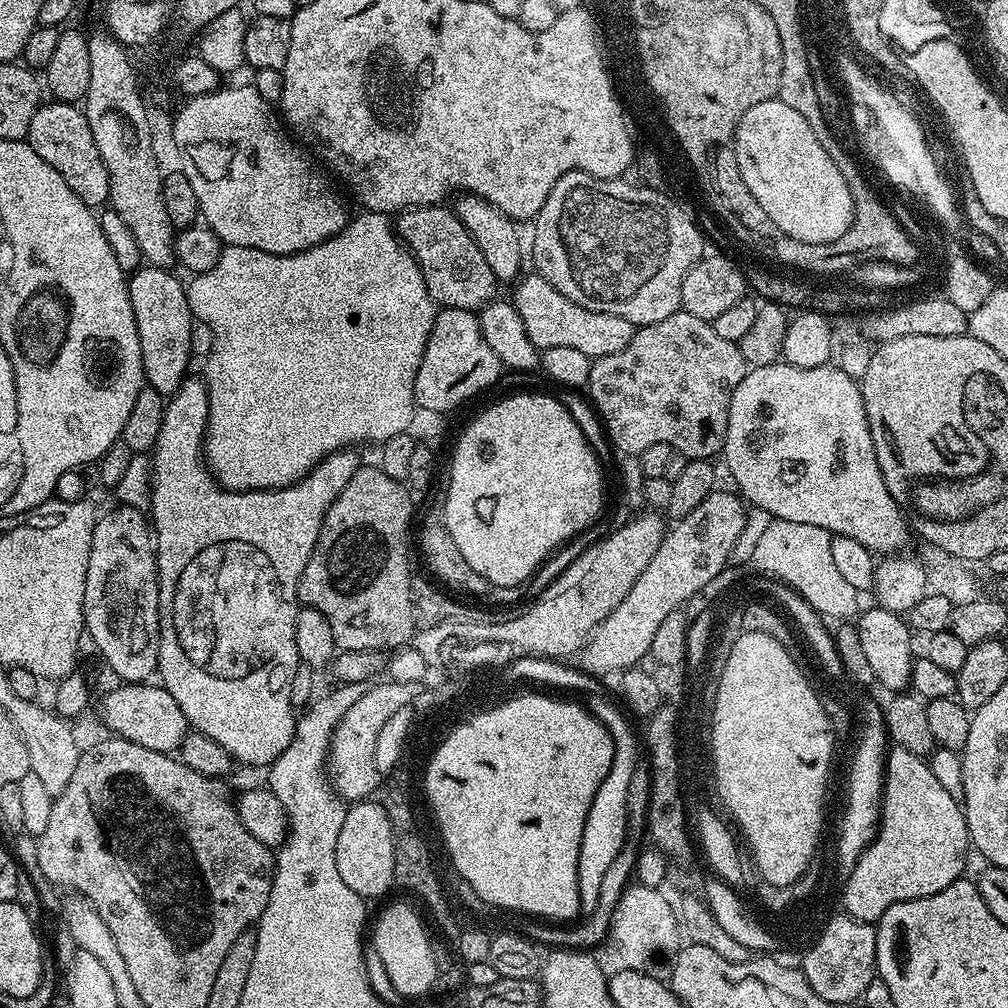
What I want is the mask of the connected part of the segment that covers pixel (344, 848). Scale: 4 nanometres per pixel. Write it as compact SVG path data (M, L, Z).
M376 798L357 800L342 818L342 830L336 843L338 874L342 882L365 898L384 896L393 887L394 836L391 834L390 817Z

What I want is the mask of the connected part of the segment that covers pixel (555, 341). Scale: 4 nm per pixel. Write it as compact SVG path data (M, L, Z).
M535 274L521 275L515 281L512 301L526 325L526 334L530 334L530 342L539 350L550 346L571 346L593 358L606 354L618 354L634 338L637 325L626 322L626 318L618 318L618 314L606 314L598 310L586 310L586 306L578 306L578 302L570 302L566 294L558 294L546 278Z

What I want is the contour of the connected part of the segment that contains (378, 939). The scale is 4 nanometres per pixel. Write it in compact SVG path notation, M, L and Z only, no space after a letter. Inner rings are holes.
M383 907L379 909L376 925L371 925L370 940L372 936L372 948L384 967L384 976L392 983L392 988L400 996L424 996L433 991L432 985L432 955L428 952L428 944L424 944L424 932L420 924L416 924L416 916L408 912L408 908L392 908L392 912Z

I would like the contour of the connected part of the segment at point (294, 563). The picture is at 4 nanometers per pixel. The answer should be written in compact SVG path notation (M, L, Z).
M186 378L180 388L167 397L162 418L162 430L158 430L156 447L150 453L150 527L154 533L156 552L157 578L160 583L160 642L157 646L157 664L159 683L174 697L174 702L188 719L195 731L206 734L206 738L214 738L222 750L232 755L233 761L253 764L261 770L267 769L290 746L294 740L294 730L298 719L292 713L292 683L296 680L296 668L301 667L298 658L298 645L294 642L294 622L298 611L296 591L302 570L318 542L320 527L324 516L330 510L334 498L342 494L346 482L354 478L354 474L362 466L362 460L355 456L355 451L345 450L327 456L321 464L315 464L297 484L285 488L271 488L257 492L230 492L221 488L212 479L212 473L204 459L204 431L208 425L208 391L203 379Z

